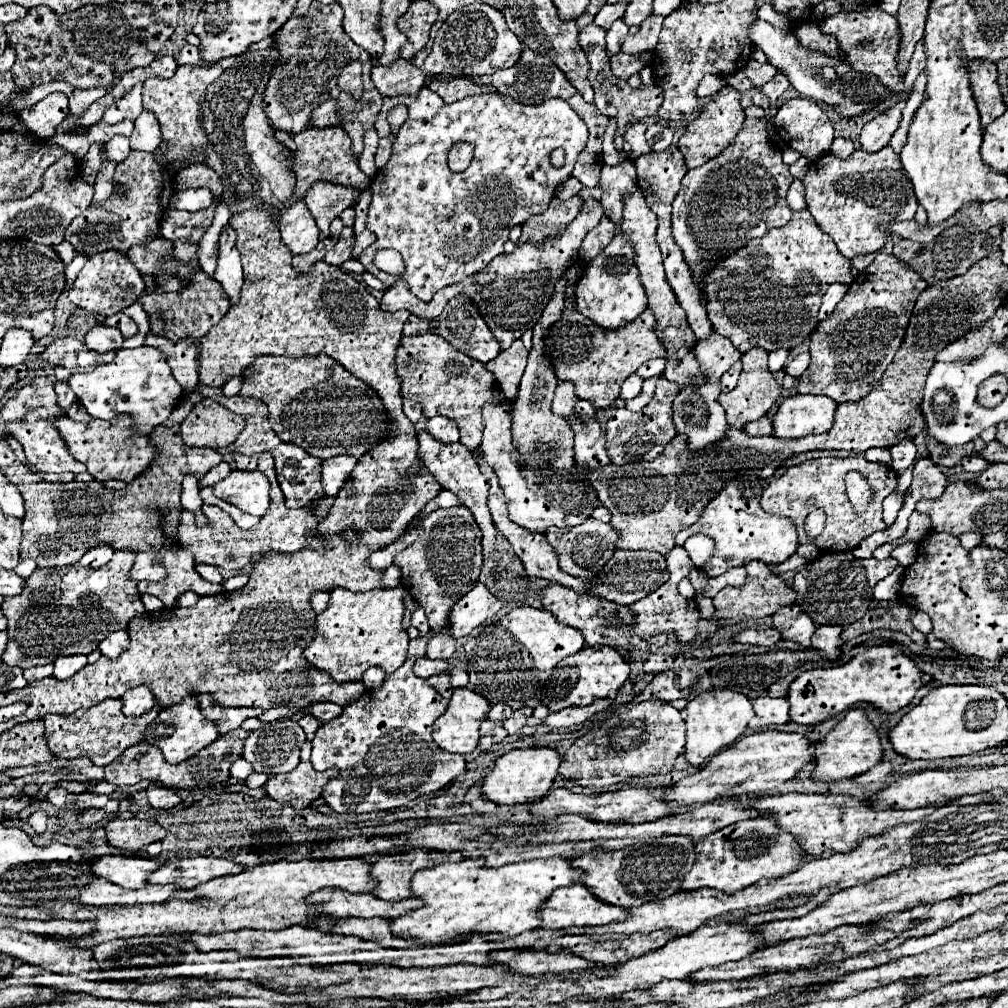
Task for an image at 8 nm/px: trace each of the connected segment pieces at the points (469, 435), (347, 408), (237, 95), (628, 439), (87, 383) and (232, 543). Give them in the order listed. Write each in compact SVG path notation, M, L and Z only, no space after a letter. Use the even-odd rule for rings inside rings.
M437 334L403 336L395 354L397 376L401 378L401 396L415 400L423 406L423 416L445 416L453 420L461 432L459 442L467 450L479 448L479 436L483 434L481 408L493 396L495 376L485 364L469 358L461 350L455 350L447 340Z
M325 354L313 358L255 358L243 372L243 388L239 394L263 400L277 436L321 460L339 454L361 458L371 446L387 438L389 420L379 396Z
M277 48L267 50L249 50L239 56L229 56L213 66L179 66L169 80L151 78L143 84L143 108L147 112L153 112L163 134L163 142L167 144L165 154L155 156L159 164L167 164L171 160L183 160L191 148L207 148L207 166L213 168L221 180L223 180L223 200L229 204L231 214L239 214L243 210L261 208L263 204L269 204L279 210L279 218L275 220L281 242L293 252L293 254L307 254L311 252L319 242L319 228L305 206L303 200L289 202L296 184L293 164L291 164L291 150L285 148L275 138L275 130L271 128L271 122L263 110L263 94L265 86L269 82L271 70L275 64L281 62L281 54Z
M659 376L655 396L641 412L633 414L623 406L613 412L613 416L607 422L607 452L613 464L623 466L627 462L653 460L663 452L667 442L677 434L673 418L671 418L671 404L677 394L679 394L677 384L671 384L665 376Z
M153 346L119 350L113 362L89 372L71 374L69 386L91 418L109 420L115 414L129 414L133 418L133 430L139 436L149 436L157 426L165 424L183 396L183 388L173 378L167 356Z
M269 452L263 454L253 454L253 456L245 456L245 454L233 454L235 466L237 470L259 470L267 476L269 484L271 484L271 504L265 512L265 516L259 520L257 526L253 526L251 530L241 530L229 514L225 514L221 508L217 506L207 506L203 504L201 510L205 514L205 518L209 520L207 526L197 526L195 522L195 514L183 510L179 516L179 530L177 530L177 538L179 544L183 548L187 548L193 556L195 562L203 562L203 564L211 564L223 570L241 570L247 564L251 564L259 554L263 554L265 550L277 550L277 552L295 552L303 546L323 546L325 540L321 536L315 534L315 526L317 520L311 516L309 508L299 508L299 510L289 510L285 508L285 500L279 488L279 482L275 478L275 460ZM229 552L231 558L225 558L225 554Z

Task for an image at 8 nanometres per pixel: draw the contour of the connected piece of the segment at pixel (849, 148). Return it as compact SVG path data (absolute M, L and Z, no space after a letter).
M835 138L833 144L831 144L831 152L839 158L847 158L855 152L855 146L853 146L853 142L849 142L845 138Z

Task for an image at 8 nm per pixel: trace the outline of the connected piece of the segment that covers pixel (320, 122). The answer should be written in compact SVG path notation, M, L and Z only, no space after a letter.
M329 98L323 104L319 104L319 108L315 108L315 112L311 112L311 128L329 128L329 126L337 126L341 122L341 116L337 112L337 100Z

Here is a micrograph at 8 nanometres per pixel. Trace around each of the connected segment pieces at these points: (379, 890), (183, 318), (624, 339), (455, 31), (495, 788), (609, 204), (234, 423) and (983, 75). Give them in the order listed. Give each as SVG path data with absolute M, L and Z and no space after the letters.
M411 850L411 852L397 852L397 854L381 856L379 860L371 864L369 874L377 882L371 894L389 902L409 898L411 896L409 882L417 870L435 866L439 862L459 862L459 860L463 860L461 852L443 854L443 852Z
M201 270L195 272L195 286L187 288L187 292L173 292L173 294L143 294L139 298L145 312L149 314L151 330L159 336L165 336L169 342L177 344L177 340L195 340L199 342L213 324L217 324L229 312L229 300L221 288L221 284L213 278L207 278Z
M567 302L563 318L551 326L547 334L547 352L551 362L555 364L555 372L559 380L569 380L575 386L575 394L581 400L589 400L595 408L609 408L615 404L621 392L621 384L637 372L637 368L651 358L665 358L665 346L655 336L655 316L647 310L635 324L627 324L627 328L605 330L595 328L591 320L579 316L575 312L575 304Z
M475 2L455 10L443 22L443 26L435 36L431 54L425 58L419 70L423 72L423 76L429 76L429 74L483 76L499 68L509 68L511 64L515 64L515 60L519 60L519 56L521 56L521 44L517 36L507 28L503 14L485 2Z
M551 748L511 750L495 760L495 766L491 768L491 772L485 776L481 784L481 792L487 800L495 804L529 804L529 802L541 800L549 792L557 776L559 764L561 764L561 758Z
M625 160L617 166L603 166L601 172L601 206L605 210L605 216L613 220L619 226L621 212L623 212L623 192L631 192L631 188L637 188L637 176L635 176L635 164L631 160Z
M207 398L193 406L181 424L181 436L183 442L193 448L227 448L237 440L243 428L243 416Z
M969 60L967 72L969 72L969 84L973 90L973 98L977 102L979 114L981 114L981 124L987 126L1007 110L1003 104L999 86L997 86L995 62Z

